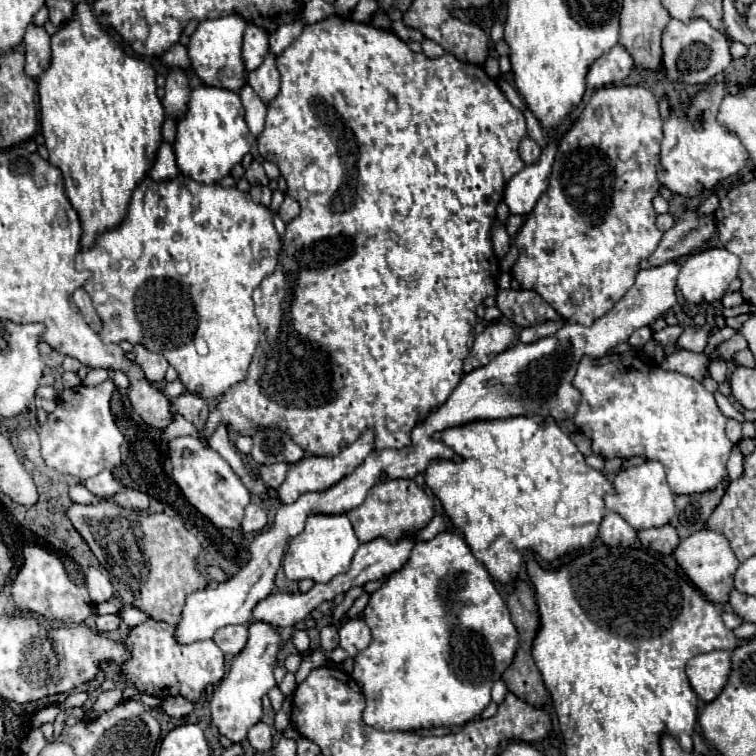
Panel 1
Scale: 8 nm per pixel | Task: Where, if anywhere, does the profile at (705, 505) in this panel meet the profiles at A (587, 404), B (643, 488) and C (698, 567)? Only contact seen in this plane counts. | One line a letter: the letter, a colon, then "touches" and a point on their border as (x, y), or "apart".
A: touches (702, 490)
B: touches (674, 507)
C: touches (693, 533)

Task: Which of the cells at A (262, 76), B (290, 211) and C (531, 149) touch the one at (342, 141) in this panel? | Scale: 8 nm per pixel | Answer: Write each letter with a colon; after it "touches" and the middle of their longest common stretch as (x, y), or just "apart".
A: touches (280, 79)
B: touches (299, 206)
C: touches (518, 150)

